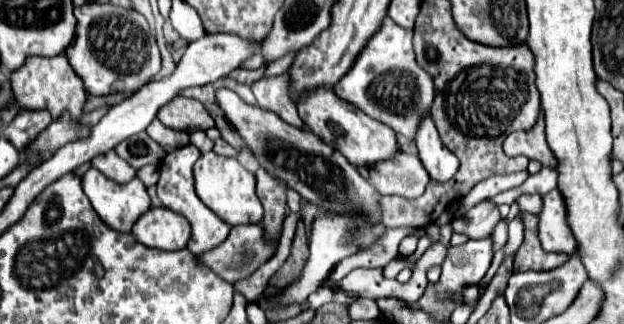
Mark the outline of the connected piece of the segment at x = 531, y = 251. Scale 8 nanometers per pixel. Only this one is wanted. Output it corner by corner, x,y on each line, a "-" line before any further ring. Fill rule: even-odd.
519,211
519,217
525,225
525,241
515,255
515,271
527,271
527,269
547,271
547,269
555,269
555,265
563,265
563,261
567,261
567,255
547,253
541,249
539,237
535,233
535,225
539,223
537,215

